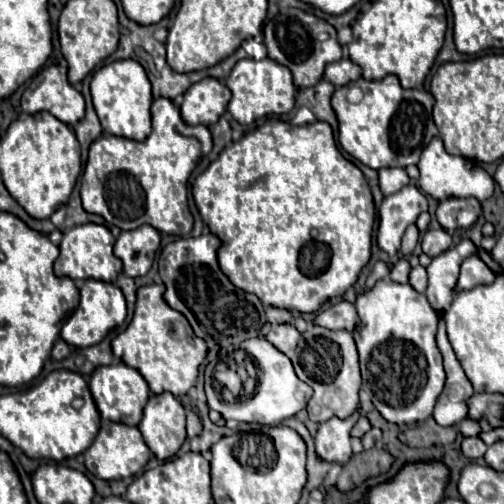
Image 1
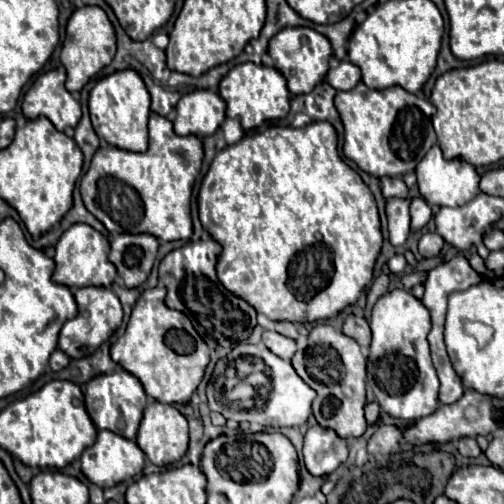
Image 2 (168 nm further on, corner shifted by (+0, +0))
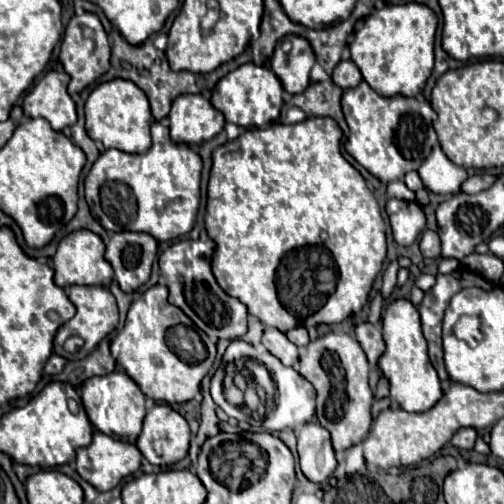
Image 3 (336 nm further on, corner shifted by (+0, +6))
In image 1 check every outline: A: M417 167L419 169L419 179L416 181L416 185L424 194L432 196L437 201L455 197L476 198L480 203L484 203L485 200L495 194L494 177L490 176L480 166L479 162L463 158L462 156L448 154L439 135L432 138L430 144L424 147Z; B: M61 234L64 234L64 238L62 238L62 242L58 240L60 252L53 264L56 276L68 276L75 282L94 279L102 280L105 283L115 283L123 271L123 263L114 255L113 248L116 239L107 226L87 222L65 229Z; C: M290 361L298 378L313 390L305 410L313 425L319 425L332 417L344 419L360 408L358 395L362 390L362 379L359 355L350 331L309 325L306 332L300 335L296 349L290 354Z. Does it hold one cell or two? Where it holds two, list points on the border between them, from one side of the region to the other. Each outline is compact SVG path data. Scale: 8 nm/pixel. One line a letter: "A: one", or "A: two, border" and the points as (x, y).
A: one
B: one
C: one

